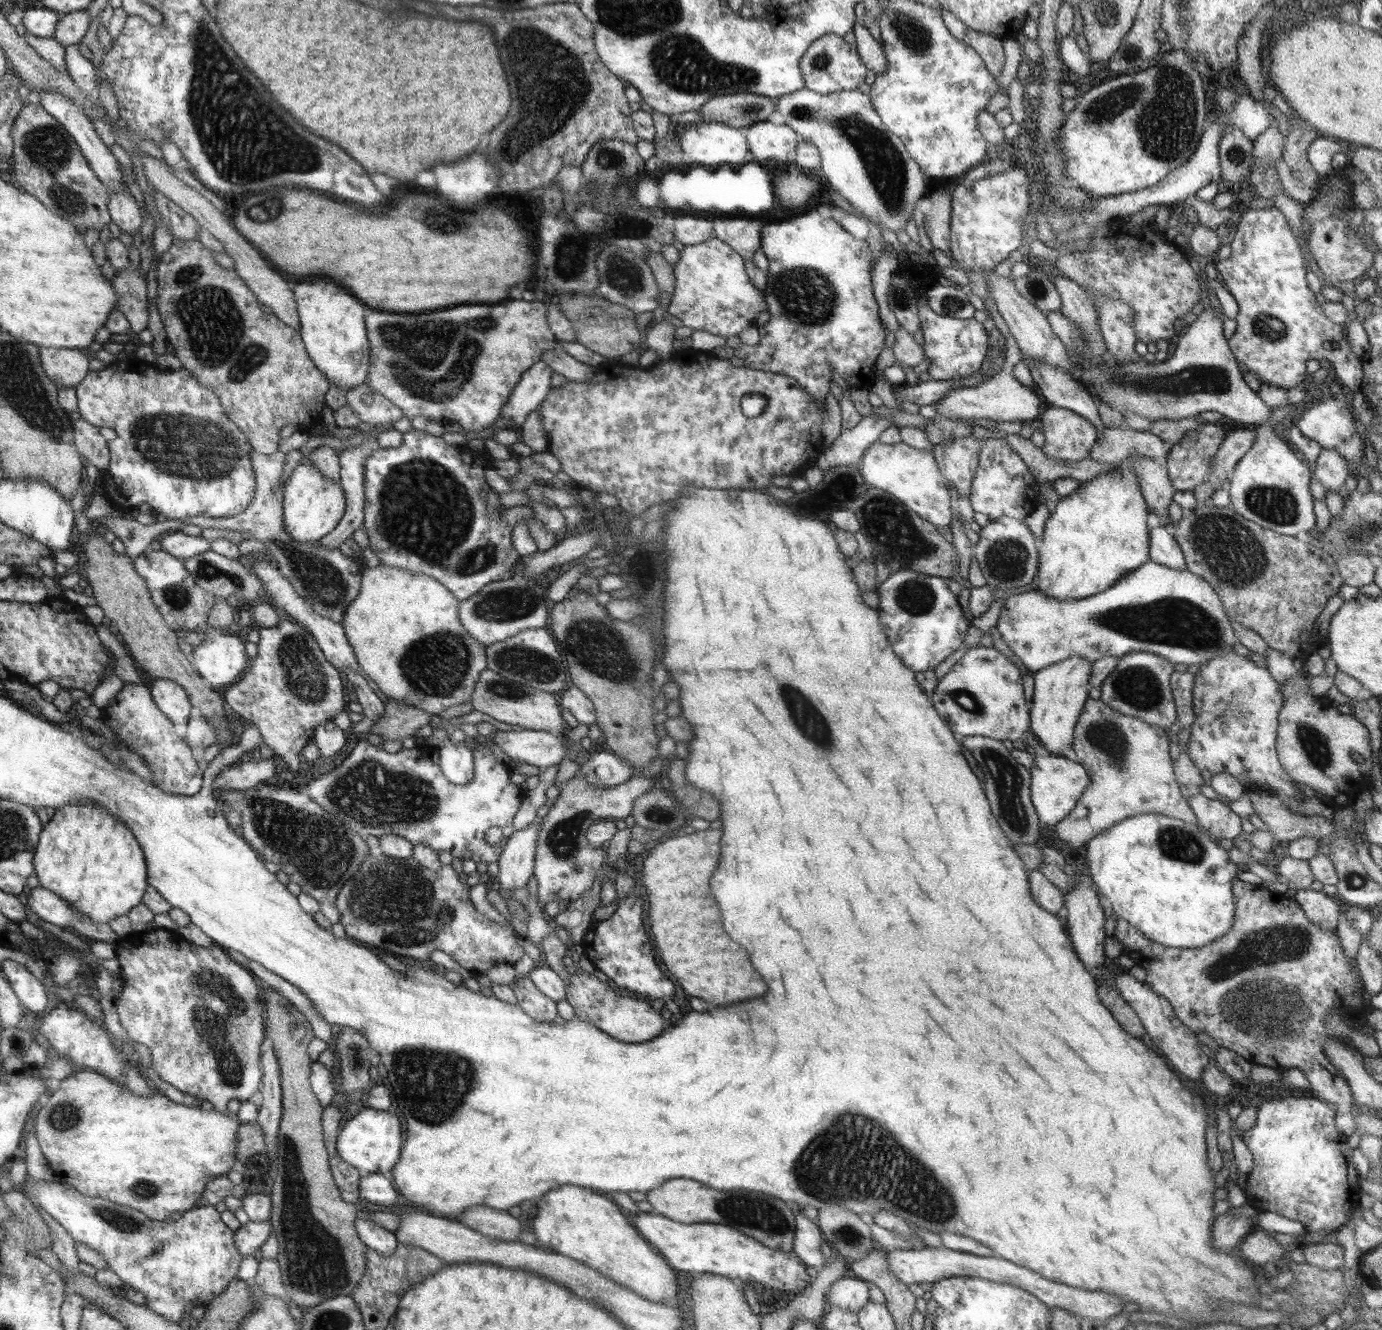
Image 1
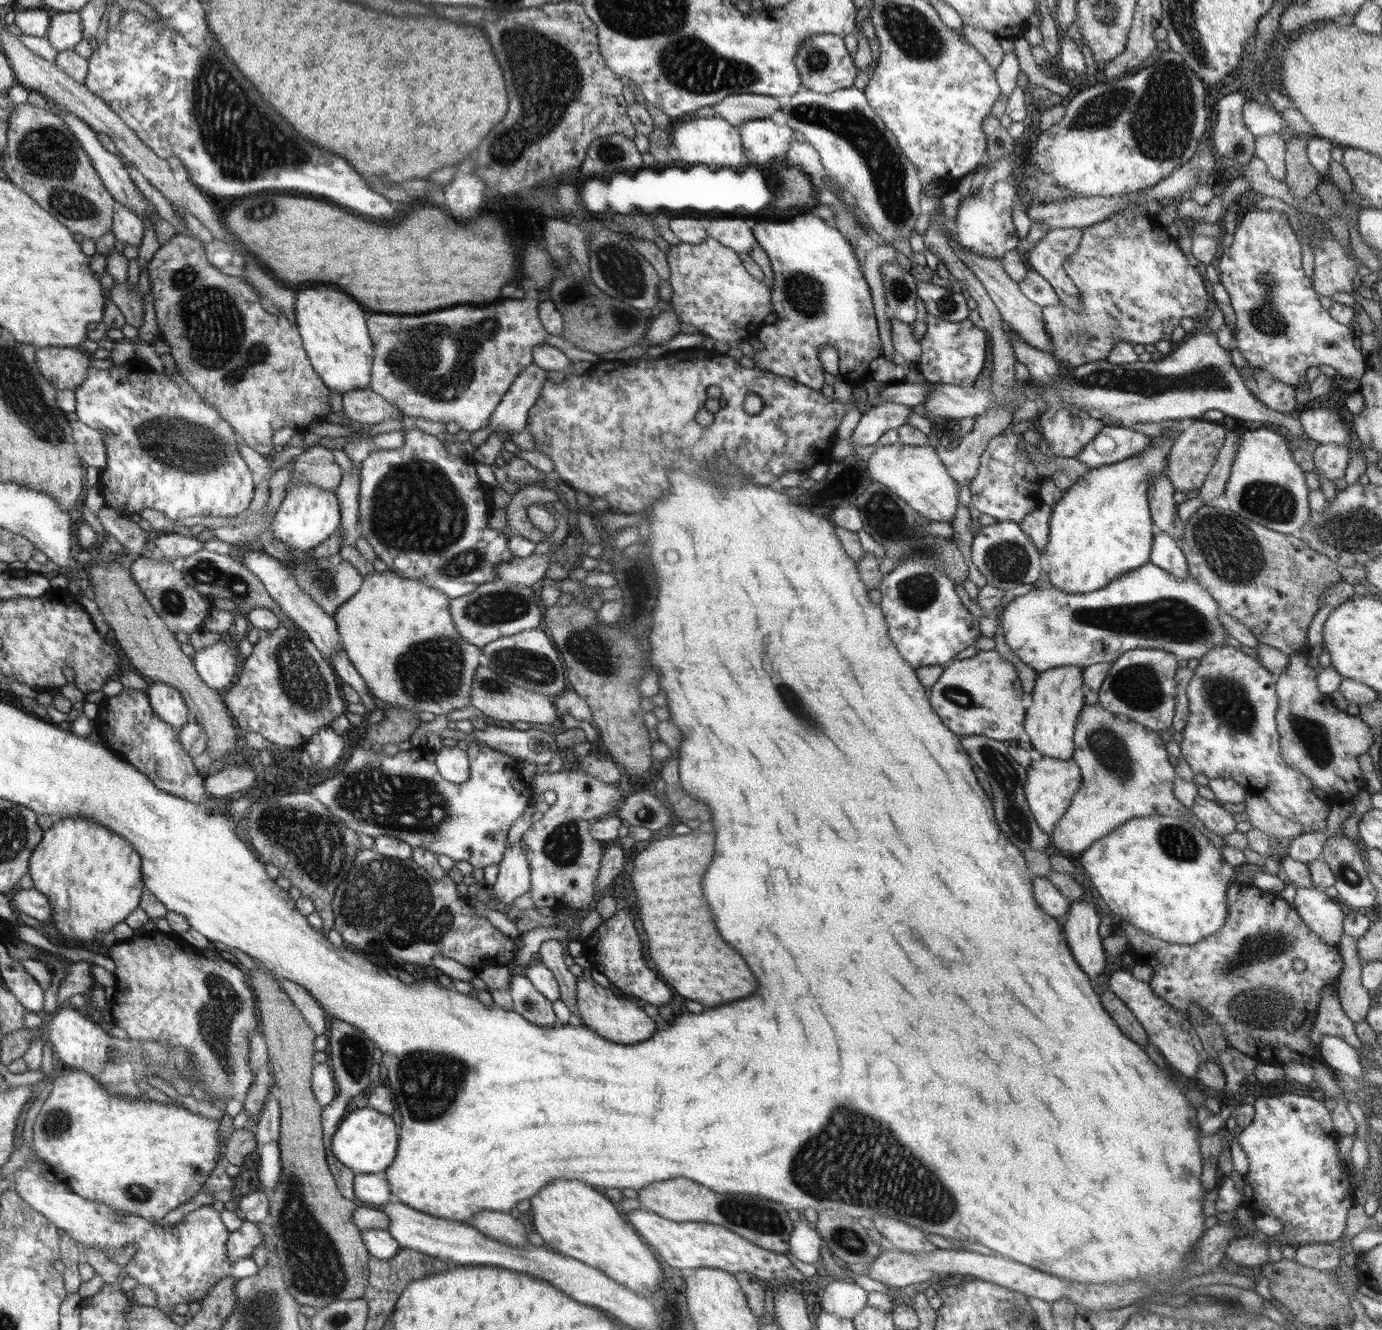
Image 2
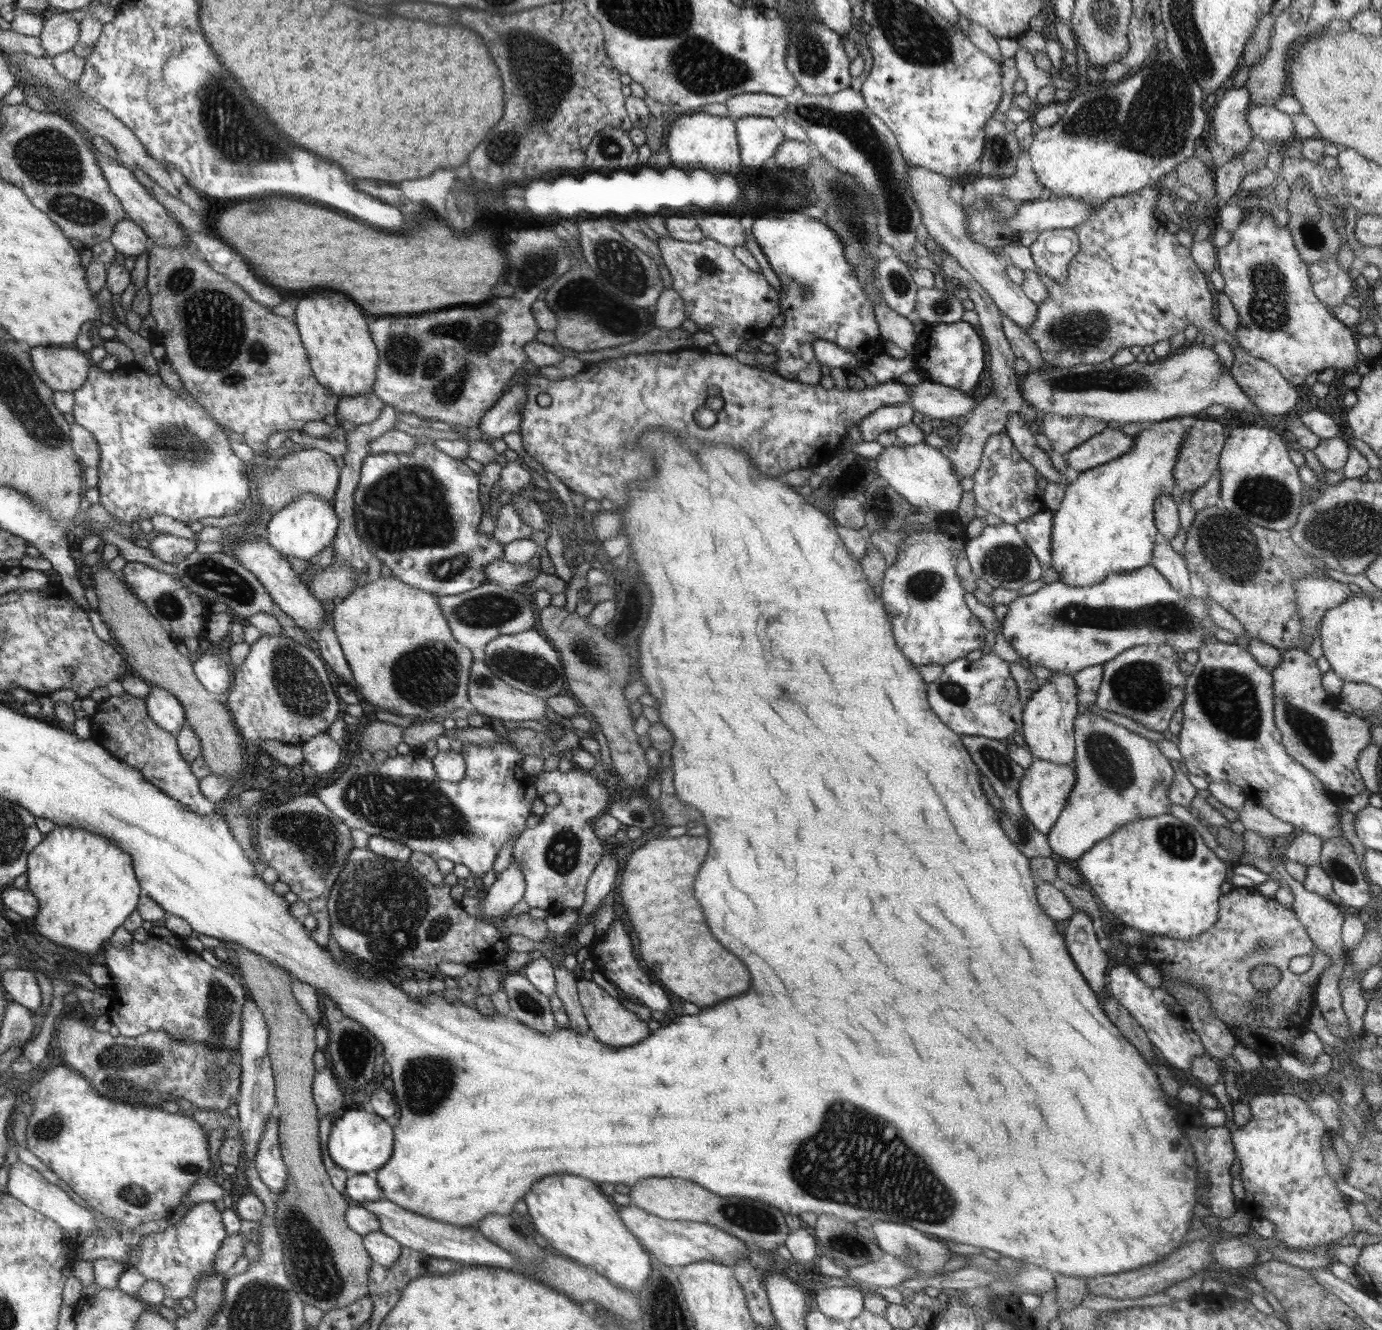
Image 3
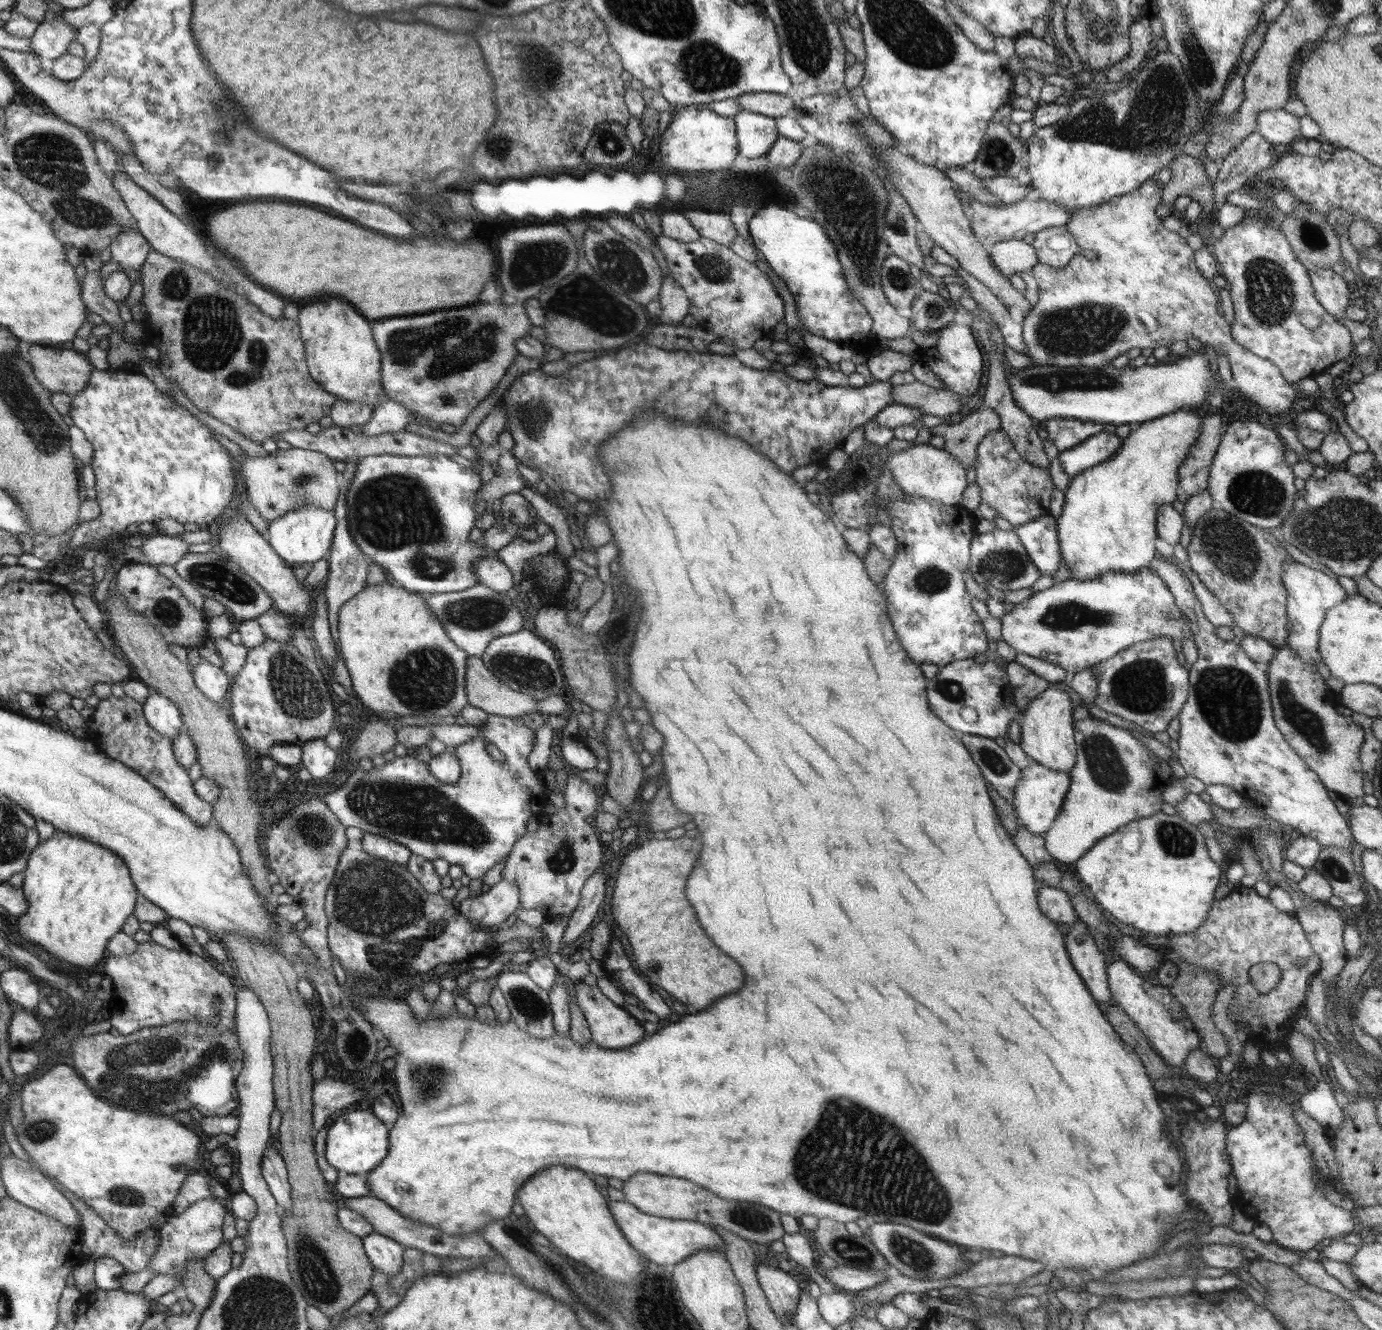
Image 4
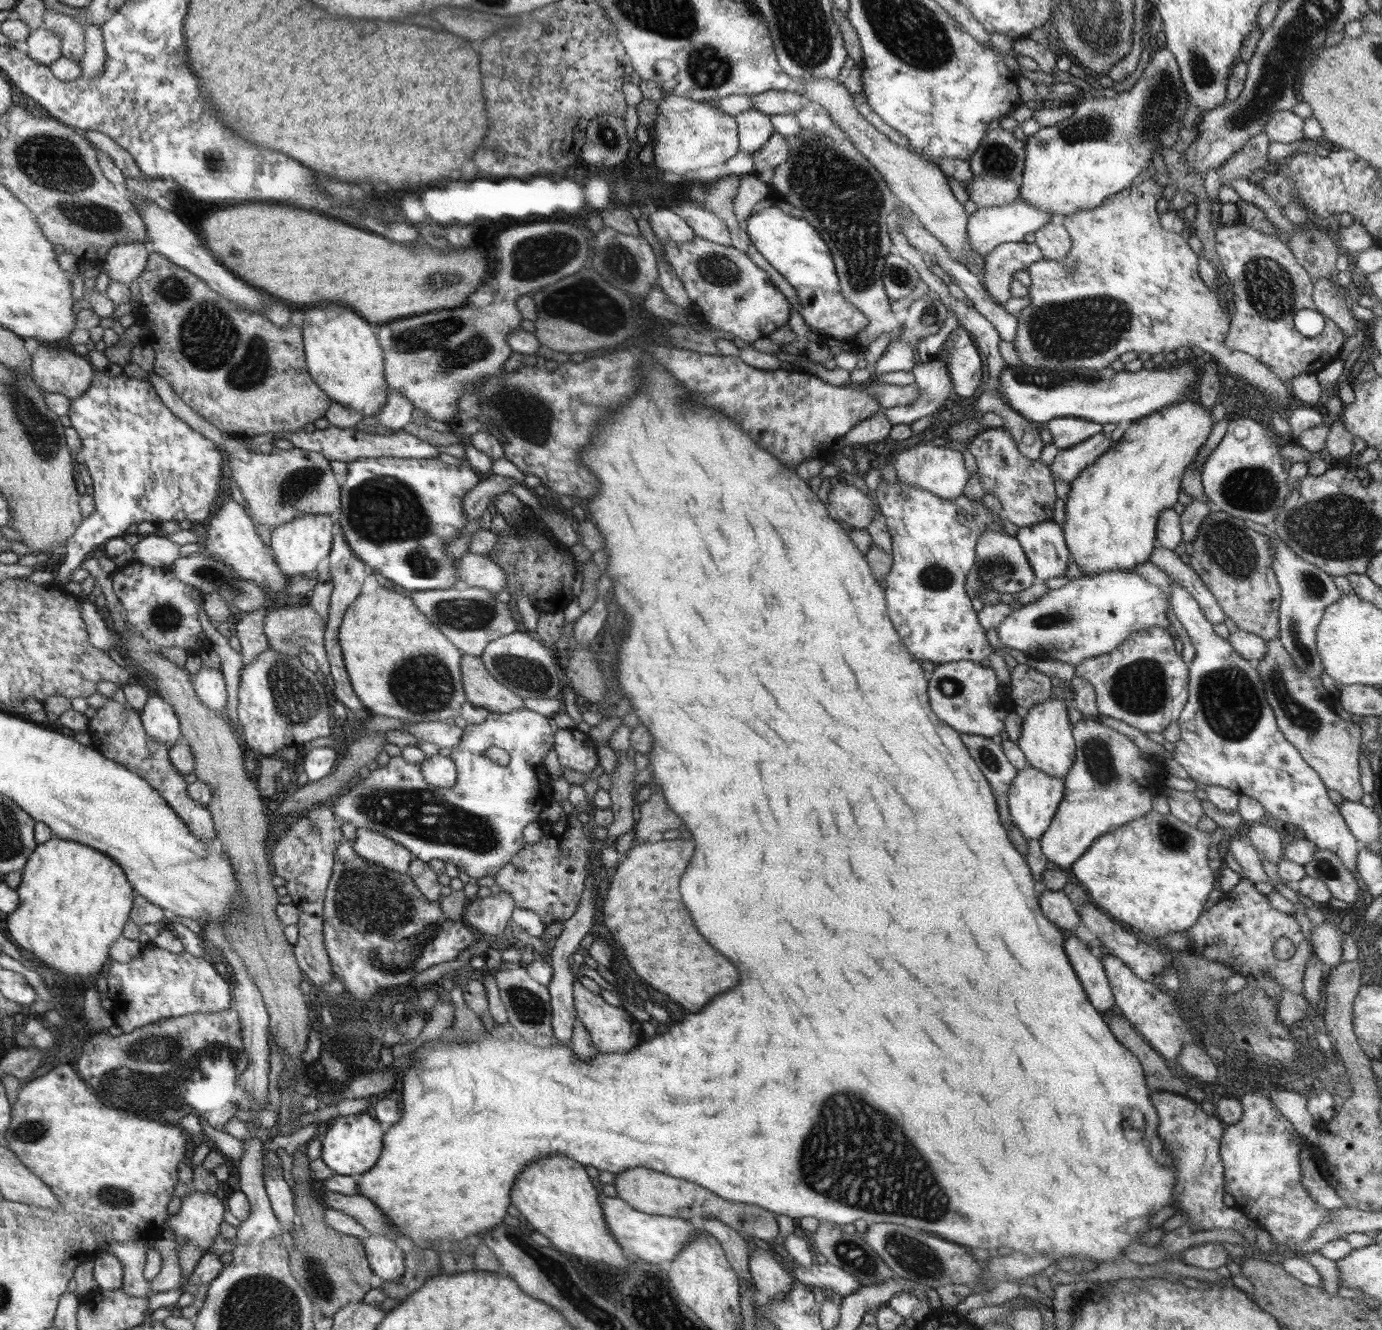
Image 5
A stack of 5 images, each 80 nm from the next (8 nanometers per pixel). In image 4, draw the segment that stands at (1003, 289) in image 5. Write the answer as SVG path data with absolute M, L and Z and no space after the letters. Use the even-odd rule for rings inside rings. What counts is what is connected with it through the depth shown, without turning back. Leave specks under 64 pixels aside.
M1023 240L998 242L989 247L989 255L994 266L1006 278L1015 272L1032 272L1034 266L1039 263L1036 248Z

